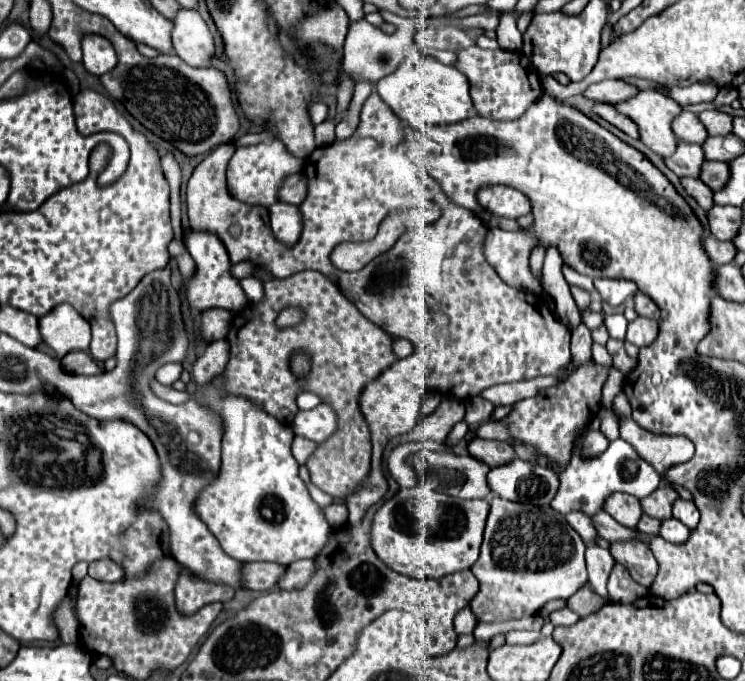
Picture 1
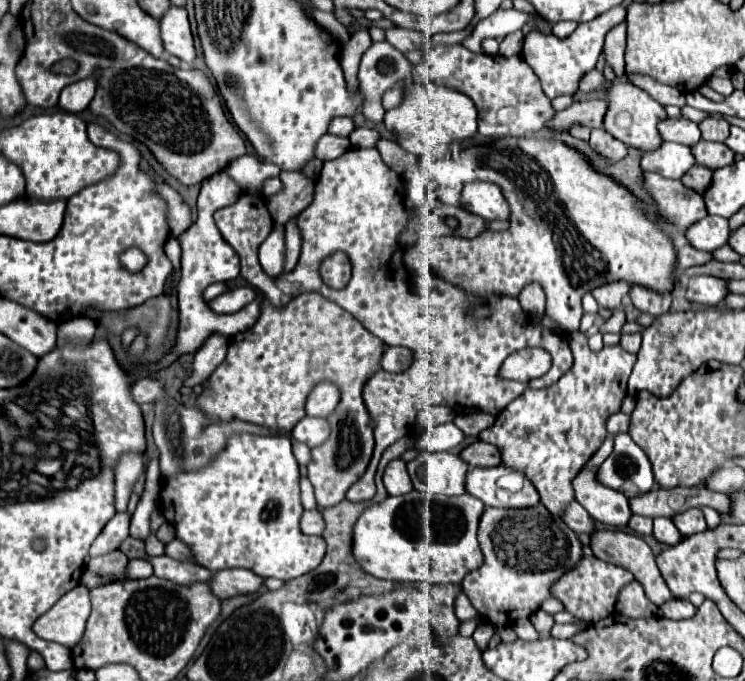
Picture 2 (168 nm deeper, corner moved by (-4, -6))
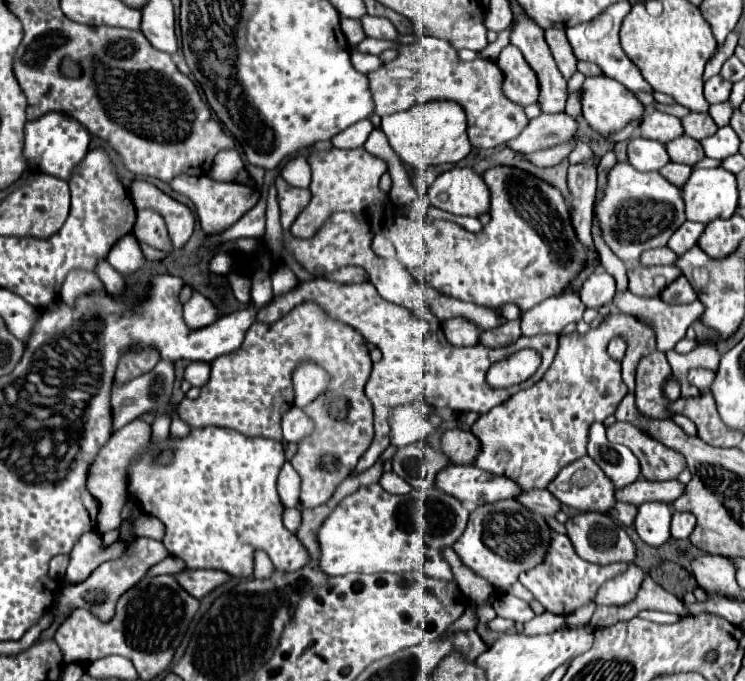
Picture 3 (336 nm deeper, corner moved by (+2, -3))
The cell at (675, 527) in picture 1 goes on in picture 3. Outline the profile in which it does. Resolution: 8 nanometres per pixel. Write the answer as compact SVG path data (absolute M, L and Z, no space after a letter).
M642 504L634 520L638 536L650 546L662 546L670 540L672 510L668 504Z

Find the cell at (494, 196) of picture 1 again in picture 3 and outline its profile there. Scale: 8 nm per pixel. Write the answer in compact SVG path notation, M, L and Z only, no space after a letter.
M458 168L442 172L426 190L434 208L456 216L480 216L490 208L490 192L472 168Z

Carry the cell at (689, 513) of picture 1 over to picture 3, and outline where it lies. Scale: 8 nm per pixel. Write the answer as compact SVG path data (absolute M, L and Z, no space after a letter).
M674 512L672 516L672 538L686 540L696 526L696 518L690 512Z

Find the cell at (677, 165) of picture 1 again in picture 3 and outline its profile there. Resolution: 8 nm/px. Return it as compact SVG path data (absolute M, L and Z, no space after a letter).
M632 138L628 140L628 162L642 172L656 172L670 162L670 156L656 140Z

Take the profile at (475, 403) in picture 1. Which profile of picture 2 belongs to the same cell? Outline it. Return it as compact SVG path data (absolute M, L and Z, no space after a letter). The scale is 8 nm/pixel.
M444 423L428 431L426 437L418 443L418 447L426 451L450 451L462 441L464 441L464 433L454 423Z

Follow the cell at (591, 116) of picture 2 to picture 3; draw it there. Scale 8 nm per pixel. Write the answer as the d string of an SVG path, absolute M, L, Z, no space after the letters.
M564 112L552 114L552 116L540 114L538 118L530 120L528 126L514 140L506 142L506 146L520 154L544 150L544 148L574 140L576 126L578 126L576 120Z

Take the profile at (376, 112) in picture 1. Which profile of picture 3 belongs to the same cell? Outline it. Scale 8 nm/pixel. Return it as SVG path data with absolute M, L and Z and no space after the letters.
M420 38L418 42L398 48L398 56L382 68L368 74L370 92L374 100L374 114L388 116L408 110L414 104L430 100L452 100L462 106L468 122L468 138L474 148L494 148L506 140L516 138L528 124L524 108L510 102L502 94L502 72L496 62L480 60L460 62L456 50L438 38Z

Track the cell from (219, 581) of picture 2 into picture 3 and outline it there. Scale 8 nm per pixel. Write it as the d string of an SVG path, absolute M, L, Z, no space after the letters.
M186 568L184 572L176 574L178 584L190 592L190 596L194 598L204 598L208 592L212 592L216 586L224 584L230 576L226 572L220 570L190 570Z

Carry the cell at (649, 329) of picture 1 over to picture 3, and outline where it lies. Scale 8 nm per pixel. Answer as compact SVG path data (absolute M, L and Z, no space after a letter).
M618 336L618 338L614 338L614 340L610 340L610 344L608 344L608 354L614 358L614 360L622 360L622 356L624 356L624 352L626 352L626 342Z

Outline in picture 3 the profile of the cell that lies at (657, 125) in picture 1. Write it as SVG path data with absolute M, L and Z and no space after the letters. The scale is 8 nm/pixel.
M604 74L590 76L584 80L584 84L580 88L580 104L582 104L582 116L586 118L590 128L594 128L598 134L610 134L610 132L622 130L628 122L632 122L644 114L644 106L634 96L634 92L626 90L620 82L604 76Z

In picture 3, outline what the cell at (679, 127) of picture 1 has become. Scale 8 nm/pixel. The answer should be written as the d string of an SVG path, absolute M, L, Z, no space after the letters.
M650 112L644 116L642 124L640 124L640 136L650 138L650 140L658 140L662 144L682 136L682 124L676 116L670 114L662 114L662 112Z

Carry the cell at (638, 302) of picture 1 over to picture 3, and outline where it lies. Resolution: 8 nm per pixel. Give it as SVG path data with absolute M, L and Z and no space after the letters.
M636 266L628 270L628 290L634 296L660 296L662 288L680 276L672 266Z

